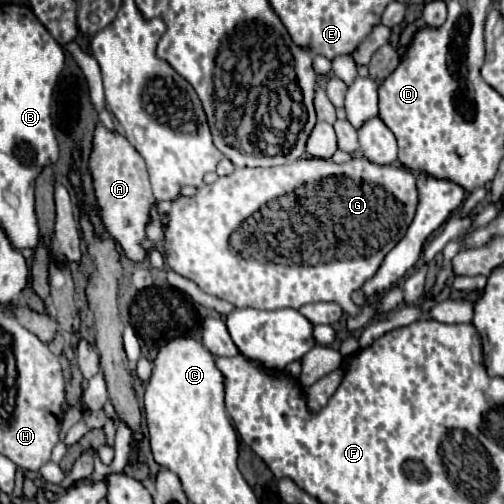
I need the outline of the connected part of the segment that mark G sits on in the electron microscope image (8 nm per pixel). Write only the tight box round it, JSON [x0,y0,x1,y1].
[164,157,418,315]

